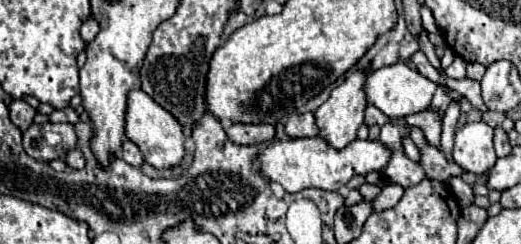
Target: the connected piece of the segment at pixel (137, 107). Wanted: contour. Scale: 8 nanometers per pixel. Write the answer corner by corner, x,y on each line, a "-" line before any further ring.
130,90
128,92
128,106
126,106
126,138
132,140
144,160
154,168
172,168
176,166
184,156
184,134
178,122
174,122
174,116
166,112
162,106
158,106
146,92
142,90

